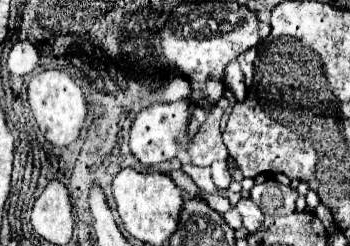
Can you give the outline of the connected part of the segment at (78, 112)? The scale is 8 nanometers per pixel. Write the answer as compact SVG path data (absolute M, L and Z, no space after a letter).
M50 68L50 70L34 74L34 78L28 84L28 102L30 102L38 128L42 130L44 138L50 144L68 146L78 138L84 118L86 118L86 100L84 100L82 90L66 72Z

